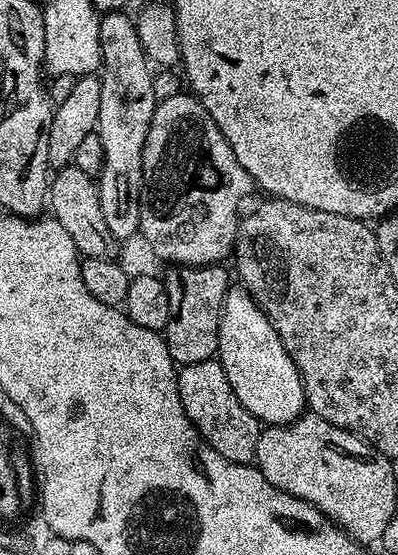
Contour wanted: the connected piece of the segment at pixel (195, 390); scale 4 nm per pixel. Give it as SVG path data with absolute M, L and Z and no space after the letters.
M218 359L182 365L178 373L183 409L199 436L213 446L221 458L229 458L234 464L251 464L255 459L261 421L237 402L237 394L233 394L233 386L229 386L229 378L225 378L225 370Z

